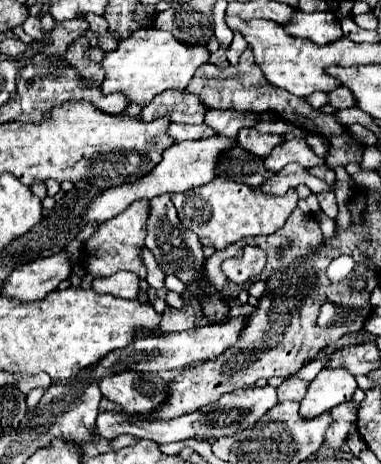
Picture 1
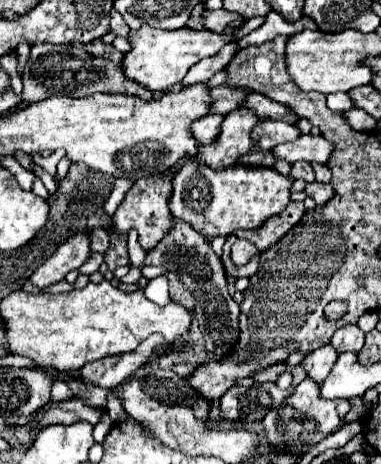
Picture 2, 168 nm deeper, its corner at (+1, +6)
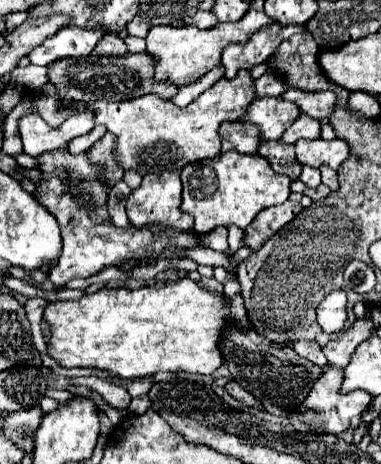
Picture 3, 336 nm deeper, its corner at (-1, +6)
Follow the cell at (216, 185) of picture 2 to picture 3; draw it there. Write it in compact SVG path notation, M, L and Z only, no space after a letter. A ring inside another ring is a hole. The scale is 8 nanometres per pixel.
M234 151L222 153L220 157L190 163L182 169L182 213L194 219L196 233L208 233L218 225L236 225L246 229L254 217L272 205L280 205L290 195L290 179L274 173L270 163L260 155L240 155Z

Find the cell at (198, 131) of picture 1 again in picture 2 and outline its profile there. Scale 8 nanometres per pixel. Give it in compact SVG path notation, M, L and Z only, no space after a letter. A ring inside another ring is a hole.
M208 115L202 117L198 121L192 123L192 133L196 135L196 139L204 145L212 145L216 141L216 137L220 135L220 123L222 123L222 115Z

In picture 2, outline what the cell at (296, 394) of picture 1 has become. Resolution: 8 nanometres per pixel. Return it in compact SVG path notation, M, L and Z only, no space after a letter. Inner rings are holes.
M324 345L316 351L312 351L310 355L306 355L306 359L302 361L302 367L308 371L308 377L312 377L314 381L324 381L330 373L330 369L334 367L338 359L338 353L332 345Z

